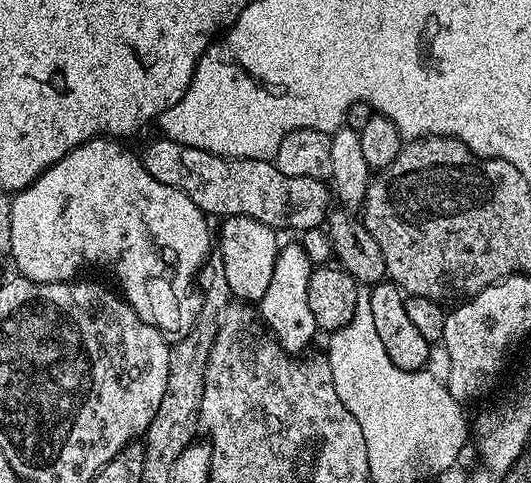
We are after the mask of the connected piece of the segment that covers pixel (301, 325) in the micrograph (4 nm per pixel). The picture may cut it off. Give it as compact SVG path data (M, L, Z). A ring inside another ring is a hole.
M283 246L276 257L276 269L272 269L272 282L268 285L268 293L264 293L261 301L260 318L287 353L302 353L306 346L319 334L320 328L312 317L312 309L308 309L308 281L312 264L307 255L307 248Z

